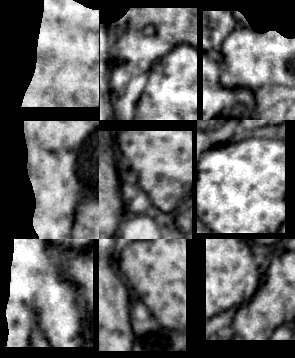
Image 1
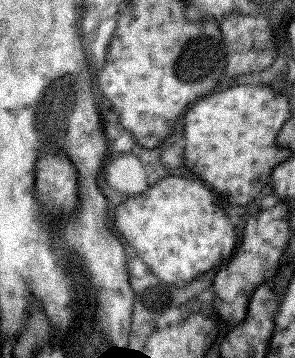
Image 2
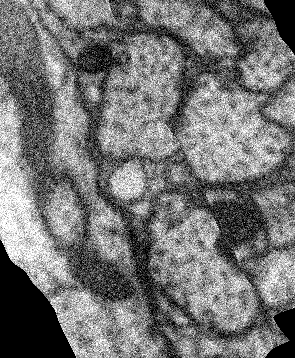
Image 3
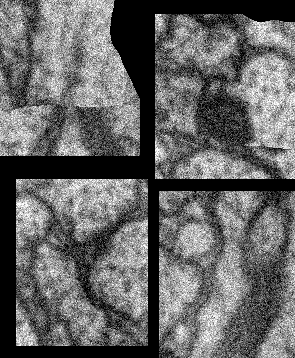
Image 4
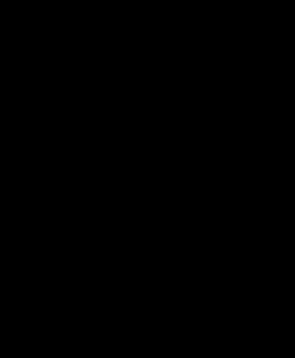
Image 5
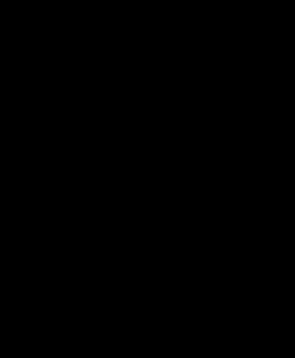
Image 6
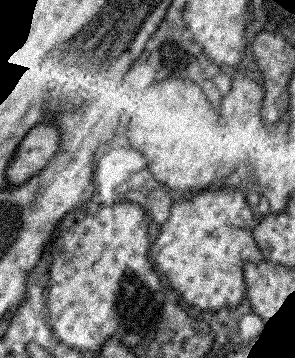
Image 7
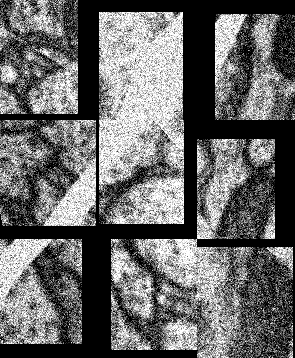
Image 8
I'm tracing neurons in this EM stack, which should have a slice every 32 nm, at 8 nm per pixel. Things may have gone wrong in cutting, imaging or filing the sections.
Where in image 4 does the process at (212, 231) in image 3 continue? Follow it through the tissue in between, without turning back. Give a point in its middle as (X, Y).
(265, 124)

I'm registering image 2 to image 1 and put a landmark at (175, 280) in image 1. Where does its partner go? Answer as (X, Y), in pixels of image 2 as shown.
(171, 236)

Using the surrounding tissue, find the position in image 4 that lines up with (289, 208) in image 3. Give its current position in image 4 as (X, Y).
(169, 106)

